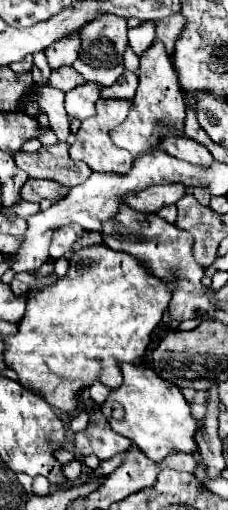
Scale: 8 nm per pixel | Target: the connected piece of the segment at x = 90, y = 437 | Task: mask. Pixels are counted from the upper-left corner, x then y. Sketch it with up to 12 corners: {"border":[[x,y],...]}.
{"border":[[87,400],[87,430],[75,434],[81,456],[101,462],[129,450],[131,442],[115,434],[101,408]]}

